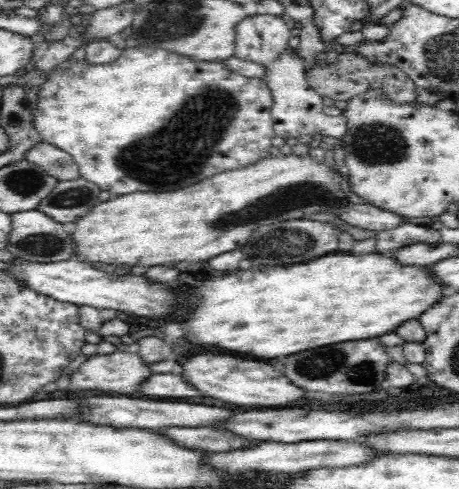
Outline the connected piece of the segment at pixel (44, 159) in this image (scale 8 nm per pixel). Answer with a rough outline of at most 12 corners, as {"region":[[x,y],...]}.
{"region":[[48,142],[34,145],[25,158],[58,181],[79,176],[74,158]]}

